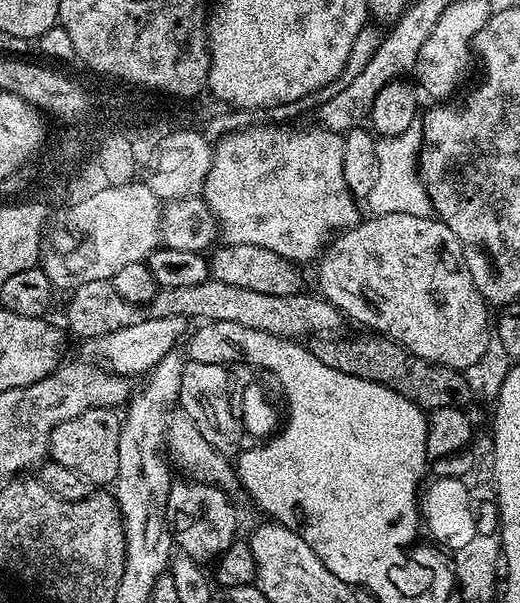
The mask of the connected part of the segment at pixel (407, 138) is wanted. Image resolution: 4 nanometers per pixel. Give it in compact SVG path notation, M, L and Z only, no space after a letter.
M423 119L411 121L406 132L393 136L380 136L376 143L379 164L378 180L371 189L367 206L372 214L406 213L412 216L430 216L432 203L420 177L419 163L423 139Z

